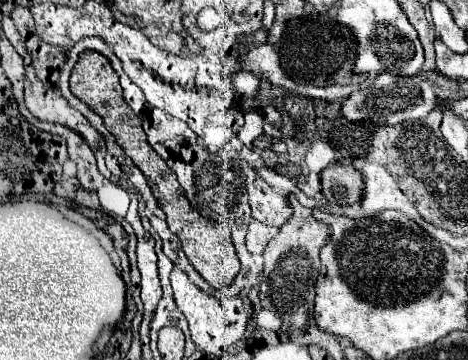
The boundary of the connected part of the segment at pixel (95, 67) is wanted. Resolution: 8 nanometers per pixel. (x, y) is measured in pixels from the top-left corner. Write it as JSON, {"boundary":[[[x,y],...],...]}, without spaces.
{"boundary":[[[94,50],[82,52],[74,70],[72,70],[72,76],[70,76],[70,90],[88,108],[92,108],[96,114],[102,116],[106,128],[112,132],[112,136],[122,146],[126,156],[130,156],[132,162],[144,172],[144,176],[152,188],[152,194],[158,200],[158,206],[166,212],[168,228],[182,240],[182,250],[186,252],[188,260],[198,270],[198,274],[214,288],[228,286],[240,270],[238,254],[232,244],[230,226],[226,226],[222,222],[214,222],[210,218],[204,218],[202,214],[192,210],[190,202],[184,196],[182,186],[176,180],[176,174],[166,166],[166,162],[146,142],[146,132],[142,130],[142,120],[126,104],[126,100],[122,96],[120,82],[118,82],[118,74],[110,66],[110,60]]]}

